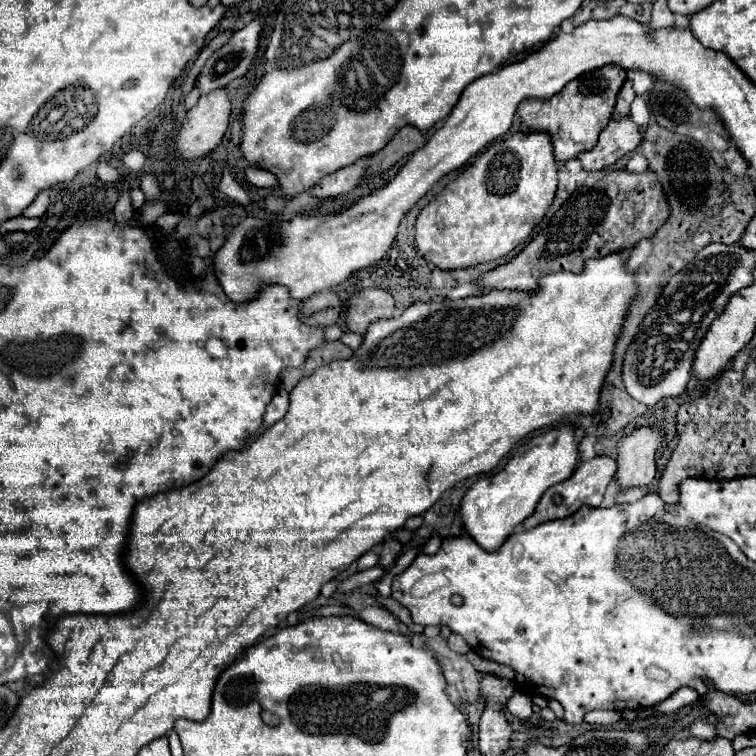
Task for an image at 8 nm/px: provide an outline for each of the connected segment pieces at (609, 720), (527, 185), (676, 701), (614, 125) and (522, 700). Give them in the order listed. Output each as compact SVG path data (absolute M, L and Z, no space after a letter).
M593 710L593 712L587 712L587 716L585 716L587 724L597 724L597 726L615 724L619 720L621 720L621 714L613 712L613 710Z
M521 130L507 140L493 142L481 152L455 180L451 180L417 216L415 246L419 254L441 270L477 266L497 260L519 246L531 230L543 220L557 190L557 164L553 156L551 136L547 132Z
M681 688L681 690L677 690L673 696L669 696L667 700L663 700L663 704L655 706L655 710L661 712L661 714L673 714L673 712L681 710L683 706L689 706L689 704L695 702L697 698L699 698L699 694L697 694L695 690L691 690L691 688Z
M631 118L611 120L599 134L599 142L593 150L577 154L583 170L603 170L615 164L619 158L635 150L641 142L641 128Z
M515 692L515 694L509 698L509 702L507 702L509 712L511 712L513 716L517 716L517 718L529 718L529 716L531 716L531 706L533 706L531 696L527 696L527 694L523 694L523 692Z

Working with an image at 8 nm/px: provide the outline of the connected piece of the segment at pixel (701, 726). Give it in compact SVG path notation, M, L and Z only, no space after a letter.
M695 720L695 722L689 724L685 730L687 730L691 736L699 738L699 740L711 740L711 738L715 738L715 726L713 726L713 724L707 724L705 720Z

